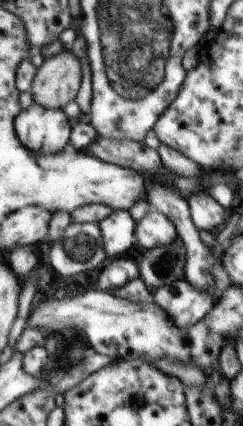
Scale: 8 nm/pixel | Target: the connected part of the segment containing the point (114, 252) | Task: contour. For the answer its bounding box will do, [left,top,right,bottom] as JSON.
[99,211,137,256]

